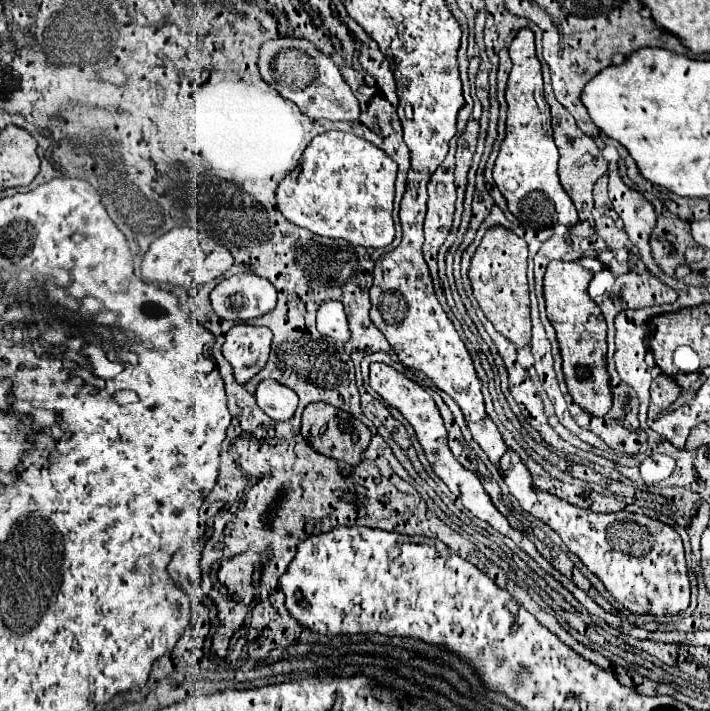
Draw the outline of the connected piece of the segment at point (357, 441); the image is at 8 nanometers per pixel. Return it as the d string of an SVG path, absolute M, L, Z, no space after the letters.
M313 402L305 408L303 412L303 424L301 424L301 432L305 442L317 450L319 454L327 456L327 458L335 458L341 462L347 462L351 466L357 466L361 462L361 452L369 446L371 442L371 430L357 420L355 416L327 404L327 402Z

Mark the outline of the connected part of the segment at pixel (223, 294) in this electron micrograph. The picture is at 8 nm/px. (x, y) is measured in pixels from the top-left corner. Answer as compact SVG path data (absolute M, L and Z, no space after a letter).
M235 274L217 284L211 292L213 312L223 320L247 322L265 316L275 308L273 284L255 274Z

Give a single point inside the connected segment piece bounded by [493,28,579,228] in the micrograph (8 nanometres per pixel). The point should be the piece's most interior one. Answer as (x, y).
(525, 171)

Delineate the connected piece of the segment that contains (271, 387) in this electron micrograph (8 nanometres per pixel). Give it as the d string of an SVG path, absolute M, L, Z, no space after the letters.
M261 380L255 392L255 400L269 418L281 422L291 420L297 408L297 394L273 380Z

